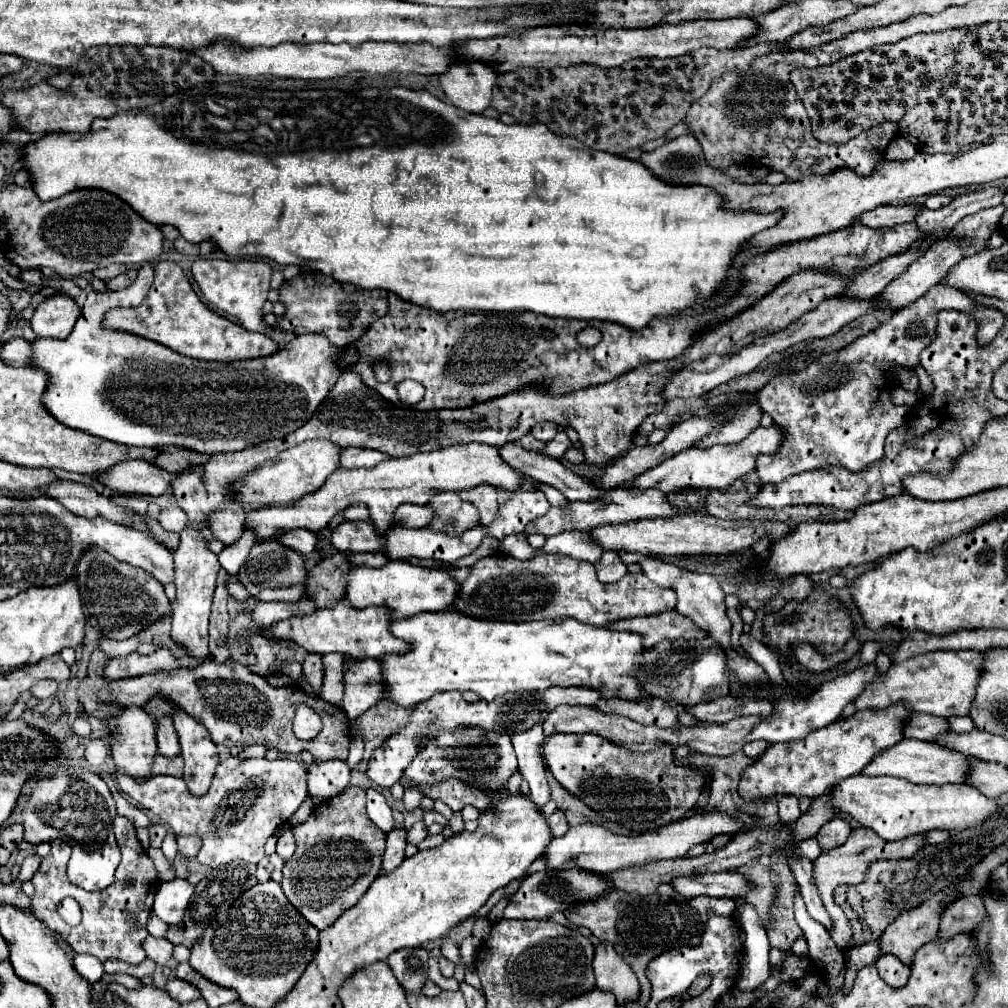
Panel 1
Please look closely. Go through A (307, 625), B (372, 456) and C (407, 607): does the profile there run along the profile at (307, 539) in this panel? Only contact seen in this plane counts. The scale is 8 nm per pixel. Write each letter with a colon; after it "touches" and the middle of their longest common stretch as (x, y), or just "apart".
A: apart
B: apart
C: apart

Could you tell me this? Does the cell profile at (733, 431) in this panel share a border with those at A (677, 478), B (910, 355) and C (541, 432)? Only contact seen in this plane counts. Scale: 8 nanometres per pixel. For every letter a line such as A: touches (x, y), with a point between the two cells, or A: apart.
A: touches (727, 443)
B: touches (758, 405)
C: apart

